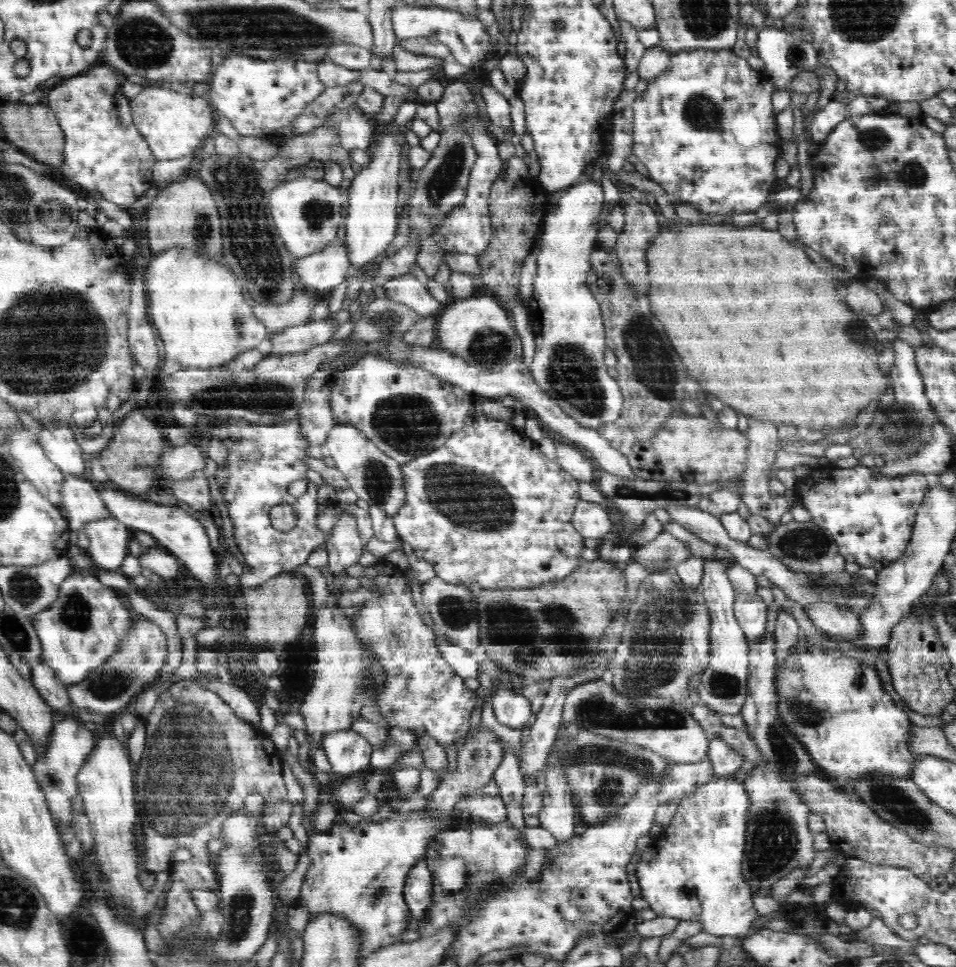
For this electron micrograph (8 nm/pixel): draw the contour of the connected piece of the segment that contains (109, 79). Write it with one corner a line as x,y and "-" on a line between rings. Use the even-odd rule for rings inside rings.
92,66
82,76
67,77
64,84
54,86
46,103
65,135
66,162
60,167
60,174
72,187
85,189
91,196
100,196
128,211
154,185
152,172
156,158
134,127
131,100
120,92
112,67

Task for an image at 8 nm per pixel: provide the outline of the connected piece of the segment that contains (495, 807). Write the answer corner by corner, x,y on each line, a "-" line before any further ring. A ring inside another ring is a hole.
483,793
461,796
454,804
453,812
458,812
458,816
478,816
492,824
507,821
507,810
499,795

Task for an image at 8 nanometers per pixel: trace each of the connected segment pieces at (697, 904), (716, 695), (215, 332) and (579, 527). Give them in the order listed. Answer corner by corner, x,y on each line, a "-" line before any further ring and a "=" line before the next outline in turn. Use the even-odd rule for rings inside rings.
725,776
720,777
720,780
710,779
708,784
702,784
700,788
696,788
696,792
690,794
690,798
683,797
678,800
680,803
680,808
676,810
674,816
671,817
670,822
668,822
668,830
664,834
664,838
660,842
652,842
650,848
642,854
640,862
638,862
638,882
640,882
641,896
644,902
649,908
656,912
658,917
668,916
672,918
677,918
678,920
695,920
702,925
702,932
706,934
714,934
714,936
740,936
741,940
746,940
746,937
752,936
752,934
758,932
759,930
754,927
754,920
759,917
754,909
754,903
752,903
752,891
746,882
744,882
744,876
740,872
742,865
742,859
745,855
745,842
746,838
746,827
748,827
748,810
749,810
749,795
745,791
745,784
742,786
742,782
736,782
732,778
726,778
=
704,557
702,559
705,566
701,580
702,595
706,597
706,607
710,609
710,617
713,618
713,623
710,624
710,664
708,664
708,668
702,672
699,685
697,686
699,700
702,700
703,704
716,714
738,714
741,712
747,695
750,648
744,632
740,629
735,618
733,606
734,602
736,602
736,594
728,579
728,575
726,575
727,568
724,567
720,559
716,557
=
170,248
169,251
151,258
145,277
150,320
158,330
165,348
165,361
161,369
163,373
172,374
182,368
222,367
245,350
261,348
271,335
244,300
242,286
237,282
235,274
219,261
205,258
186,248
=
578,500
572,514
574,528
584,538
602,539
612,532
614,522
606,511
604,504

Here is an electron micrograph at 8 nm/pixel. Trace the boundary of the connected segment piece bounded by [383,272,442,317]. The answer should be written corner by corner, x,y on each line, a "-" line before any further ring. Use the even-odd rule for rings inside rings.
412,272
388,279
383,287
386,298
409,306
422,317
440,312
442,305
430,295
426,285
416,279

